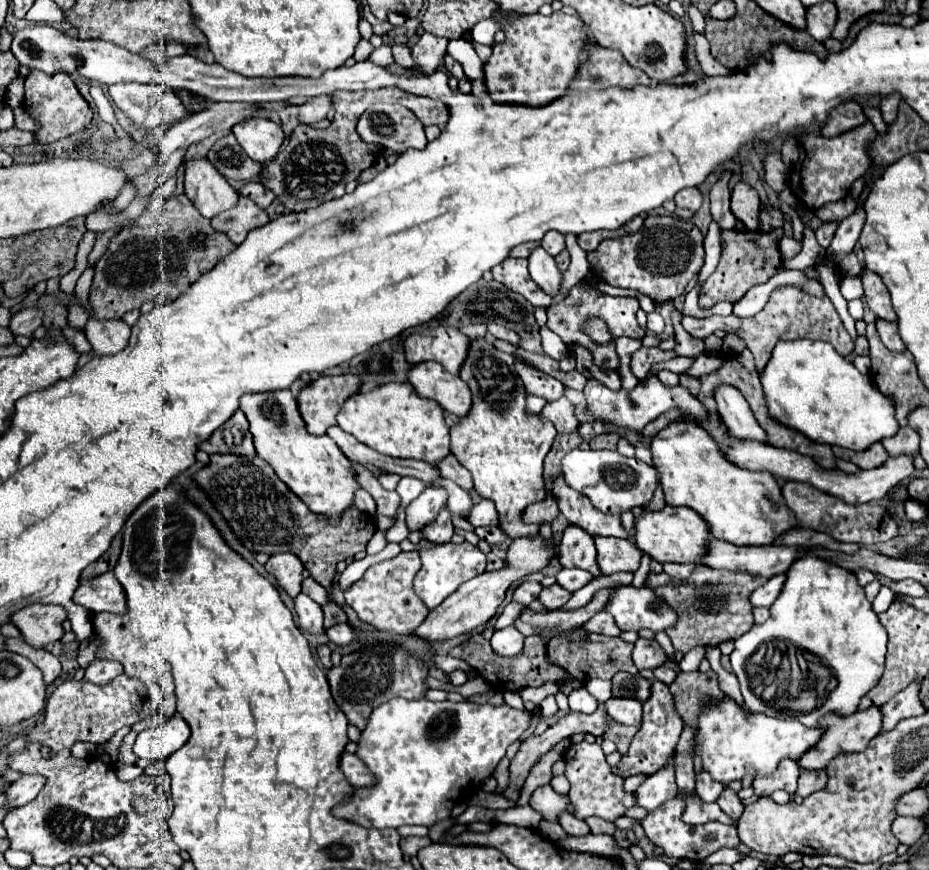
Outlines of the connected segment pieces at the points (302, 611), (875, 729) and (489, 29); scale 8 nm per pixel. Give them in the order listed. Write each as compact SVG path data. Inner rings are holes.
M300 593L296 599L294 599L294 607L296 607L296 613L298 613L298 619L300 619L300 625L310 631L310 633L322 633L324 627L322 627L322 607L312 601L308 595Z
M878 707L874 709L866 709L866 711L856 711L854 715L850 717L838 717L834 713L830 715L824 715L818 719L818 727L822 729L822 737L820 741L810 747L796 763L806 769L806 771L820 771L820 769L826 769L828 763L840 755L840 753L860 753L868 747L870 739L876 737L880 733L880 727L882 727L882 713Z
M486 19L486 21L480 21L474 29L472 29L472 39L476 43L482 43L482 45L492 45L494 41L494 33L500 31L500 23L496 19Z

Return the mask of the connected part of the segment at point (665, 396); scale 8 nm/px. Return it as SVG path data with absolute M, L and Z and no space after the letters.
M646 377L646 383L638 383L638 387L632 391L632 393L626 393L624 389L620 391L610 391L606 385L602 385L600 381L596 379L588 379L588 387L584 389L584 395L588 399L588 407L590 411L602 419L604 423L612 423L612 425L618 425L622 429L630 429L630 431L636 431L640 433L646 423L650 423L652 419L656 419L658 415L662 415L664 411L668 409L682 409L686 413L686 417L694 417L698 423L704 421L708 415L706 415L706 409L702 407L702 403L690 395L688 389L684 387L664 387L660 383L658 377Z

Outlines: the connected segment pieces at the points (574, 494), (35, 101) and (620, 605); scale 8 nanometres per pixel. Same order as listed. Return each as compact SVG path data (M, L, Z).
M560 477L554 481L554 489L552 489L560 513L576 527L584 529L586 533L590 533L592 537L620 537L620 539L628 539L628 533L622 527L620 515L606 515L602 511L598 511L590 499L574 489L570 489L566 485L566 481Z
M32 69L26 77L26 95L24 95L24 109L40 123L36 137L40 143L52 143L74 133L84 131L92 121L92 109L86 99L76 89L72 77L68 73L54 73L46 75L38 69Z
M624 585L614 591L606 611L614 615L616 625L622 631L652 629L654 633L658 633L672 627L678 617L668 605L660 605L660 609L654 611L650 607L654 601L656 601L656 595L650 587L644 585L636 589L632 585Z

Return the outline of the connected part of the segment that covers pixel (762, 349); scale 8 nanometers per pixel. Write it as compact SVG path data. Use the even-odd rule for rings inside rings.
M782 285L776 287L768 299L768 303L764 305L762 311L758 311L754 317L742 319L736 315L728 315L728 317L708 317L708 319L694 319L694 317L684 317L682 319L684 329L696 337L696 339L706 339L708 335L712 335L716 329L722 329L724 333L736 333L738 337L742 337L748 345L748 349L754 355L756 361L756 371L762 373L762 369L766 367L766 361L772 355L772 349L778 341L782 339L820 339L830 343L842 357L852 355L854 351L854 341L848 335L848 331L844 329L832 301L828 299L828 295L822 297L814 297L810 293L806 293L802 287L794 287L794 285Z

